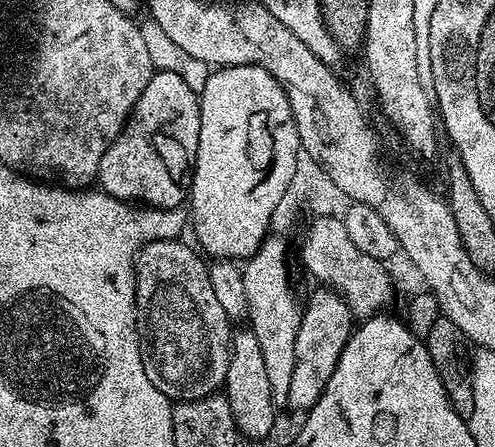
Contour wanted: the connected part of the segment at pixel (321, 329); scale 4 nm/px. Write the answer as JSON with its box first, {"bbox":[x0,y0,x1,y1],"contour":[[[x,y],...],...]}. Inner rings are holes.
{"bbox":[290,286,355,410],"contour":[[[324,286],[316,290],[318,292],[311,293],[309,301],[303,304],[299,330],[295,334],[295,374],[291,374],[290,409],[308,410],[319,402],[331,374],[335,374],[339,354],[343,354],[343,346],[347,346],[355,327],[354,314],[338,292]]]}

